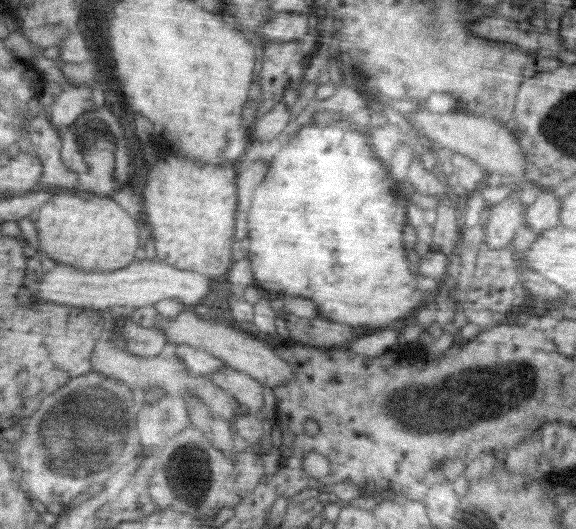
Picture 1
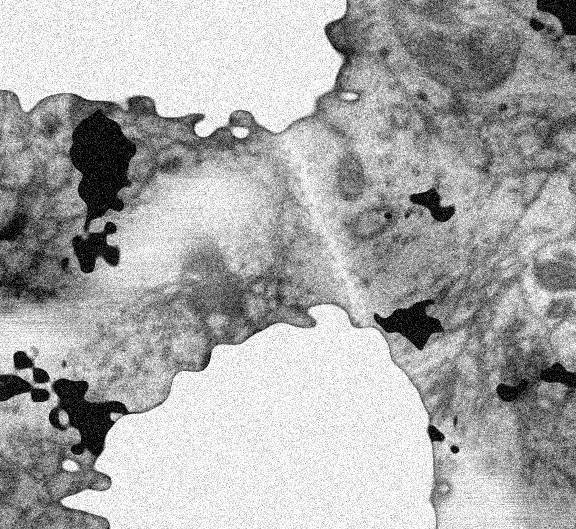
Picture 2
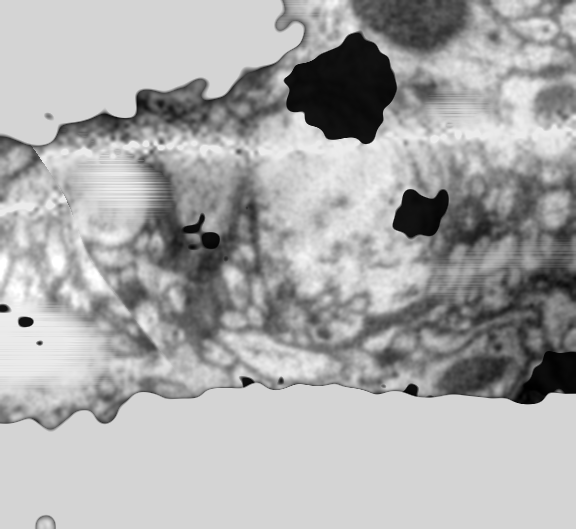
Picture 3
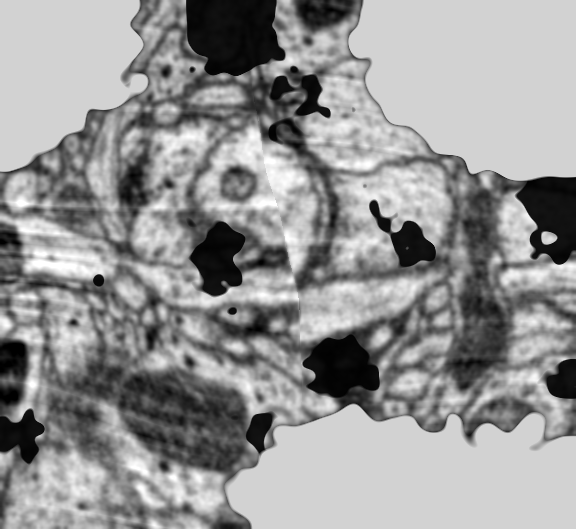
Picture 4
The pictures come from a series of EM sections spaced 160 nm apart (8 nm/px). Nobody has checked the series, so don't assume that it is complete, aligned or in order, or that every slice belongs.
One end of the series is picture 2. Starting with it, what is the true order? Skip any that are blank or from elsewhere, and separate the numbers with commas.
2, 3, 1, 4

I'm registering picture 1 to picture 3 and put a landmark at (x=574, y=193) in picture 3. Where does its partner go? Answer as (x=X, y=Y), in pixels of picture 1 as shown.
(x=557, y=206)

